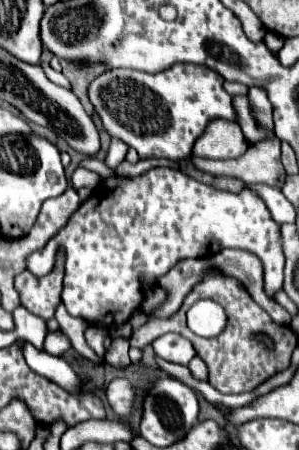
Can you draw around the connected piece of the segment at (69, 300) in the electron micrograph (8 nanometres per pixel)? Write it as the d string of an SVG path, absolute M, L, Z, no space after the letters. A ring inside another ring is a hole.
M153 167L139 177L113 175L103 179L91 193L87 201L81 203L79 211L71 215L67 227L35 255L27 257L27 269L35 277L43 277L53 269L55 251L65 247L65 279L63 279L63 305L71 317L79 317L89 325L111 325L111 331L127 323L133 313L141 309L145 291L157 287L159 279L171 271L179 261L199 259L213 255L223 247L239 247L255 253L263 261L265 269L265 291L273 297L283 285L283 251L281 233L273 221L265 201L251 189L243 189L239 195L215 191L199 181L191 181L187 175L173 171L169 167Z

